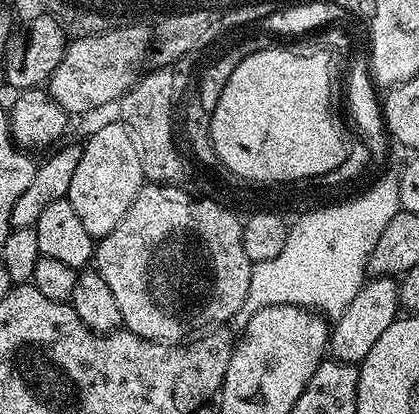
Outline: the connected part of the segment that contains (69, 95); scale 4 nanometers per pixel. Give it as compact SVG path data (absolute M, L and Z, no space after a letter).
M136 26L105 34L72 38L48 76L49 95L73 117L85 115L88 111L97 111L108 103L116 104L133 86L133 70L140 65L144 55L146 58L150 50L147 34L142 26Z

